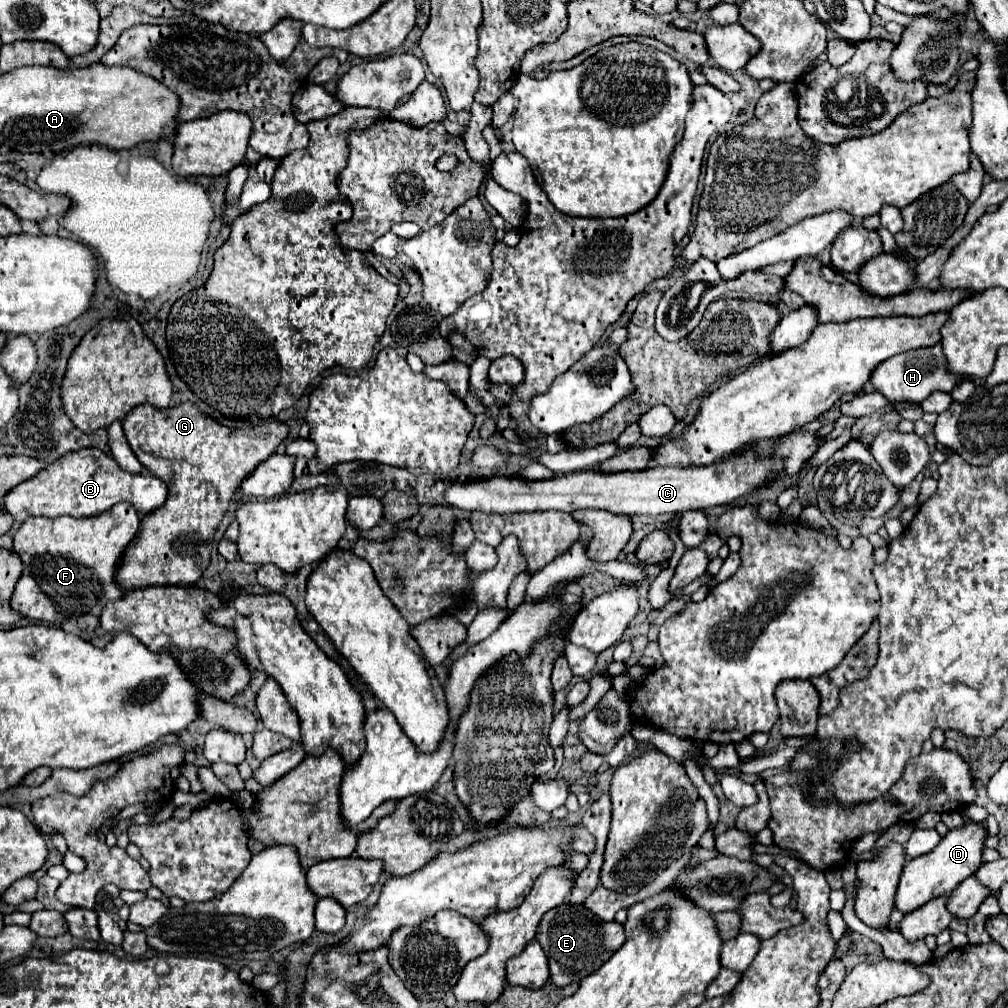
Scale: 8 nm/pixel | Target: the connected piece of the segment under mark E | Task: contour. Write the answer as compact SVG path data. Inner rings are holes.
M561 904L559 908L553 908L547 912L537 928L537 942L541 944L543 952L549 960L549 972L551 982L557 986L567 986L571 982L581 982L591 972L601 968L613 954L619 950L625 942L623 926L617 922L603 924L603 920L595 920L591 912L585 912L585 908L573 908L571 904Z

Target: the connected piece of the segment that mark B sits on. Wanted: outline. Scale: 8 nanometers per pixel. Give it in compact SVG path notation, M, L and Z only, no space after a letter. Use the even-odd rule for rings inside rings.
M83 448L79 452L69 452L25 484L15 486L5 496L5 510L19 522L25 522L29 516L87 518L97 516L119 502L129 502L139 514L151 514L165 504L167 496L167 484L157 476L123 472L105 452L97 448Z

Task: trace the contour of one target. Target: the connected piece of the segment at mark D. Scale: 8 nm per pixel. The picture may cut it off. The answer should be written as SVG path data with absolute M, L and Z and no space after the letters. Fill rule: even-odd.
M965 820L963 826L949 830L929 854L923 854L915 860L907 860L907 868L903 868L903 876L899 880L899 888L895 894L895 908L907 914L923 906L931 898L947 896L949 892L953 892L965 878L973 876L977 868L983 864L981 854L983 854L987 836L989 832L985 822Z

